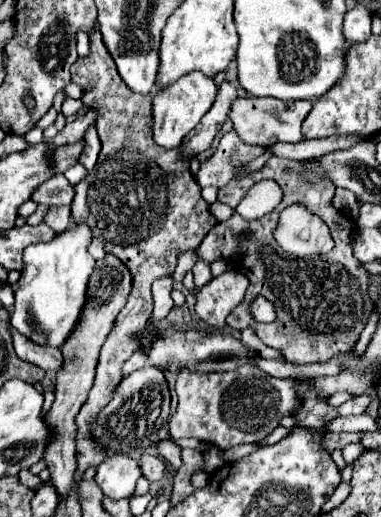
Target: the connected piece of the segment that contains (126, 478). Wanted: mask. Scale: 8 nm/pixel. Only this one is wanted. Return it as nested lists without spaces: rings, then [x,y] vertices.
[[[112,455],[104,459],[94,475],[94,481],[106,497],[112,501],[128,499],[134,493],[136,481],[142,477],[142,471],[134,459],[128,455]]]

